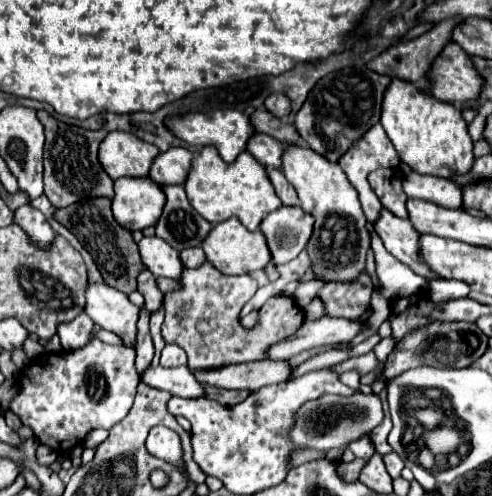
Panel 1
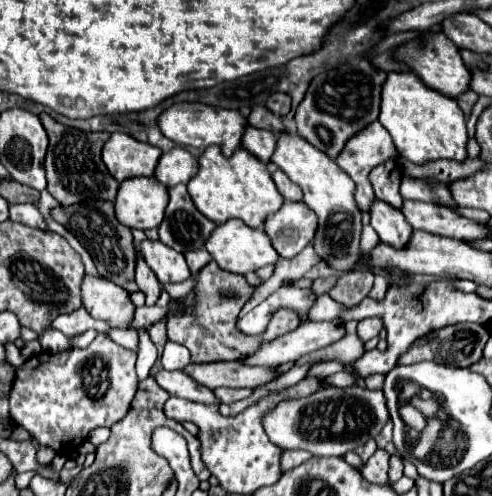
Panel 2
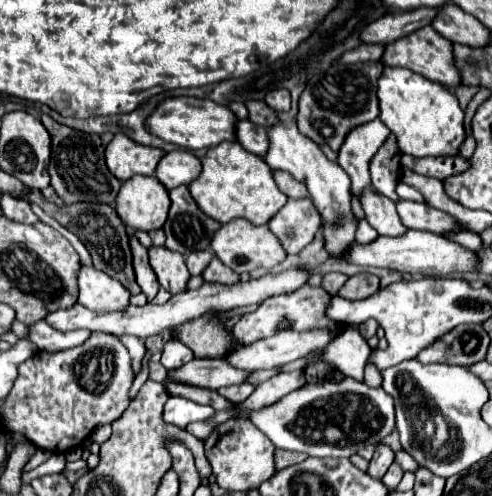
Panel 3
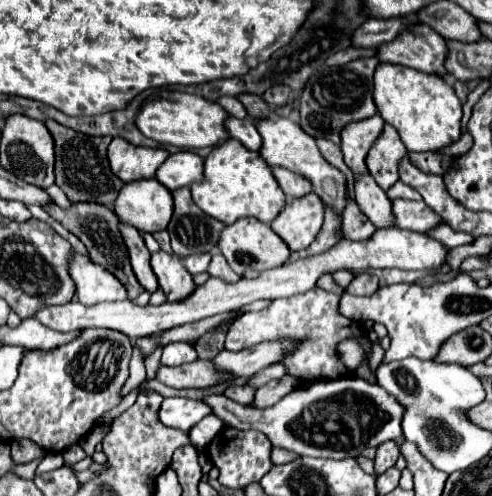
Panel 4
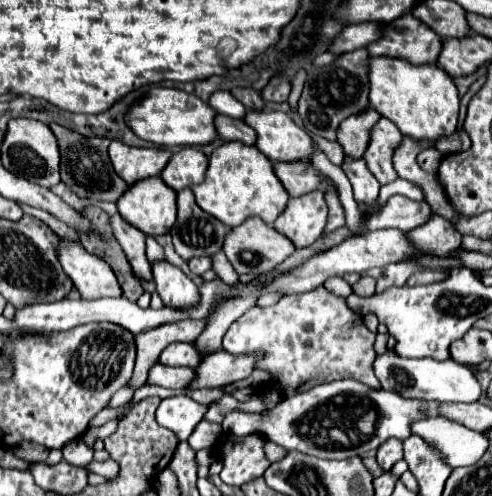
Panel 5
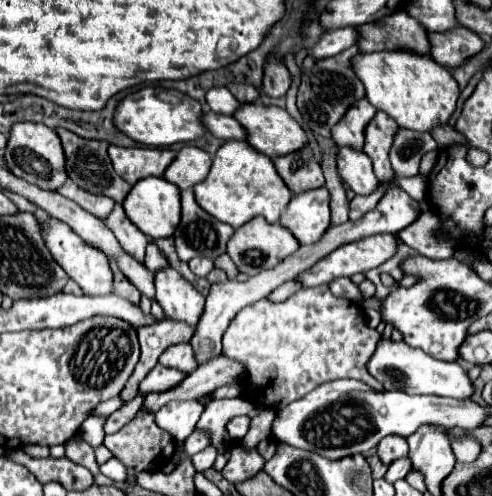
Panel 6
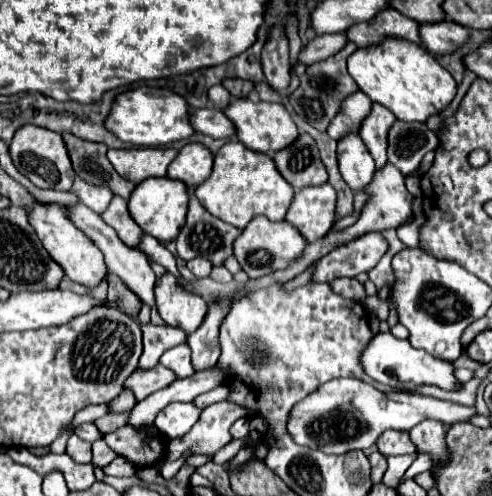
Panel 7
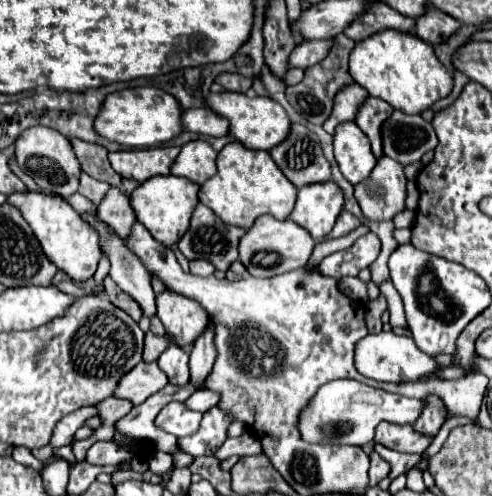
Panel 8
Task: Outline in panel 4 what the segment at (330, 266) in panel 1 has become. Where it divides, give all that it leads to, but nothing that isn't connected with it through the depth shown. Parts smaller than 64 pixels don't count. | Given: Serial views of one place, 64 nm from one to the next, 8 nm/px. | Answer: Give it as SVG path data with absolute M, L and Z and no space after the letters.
M274 116L274 118L262 118L262 120L256 120L256 128L262 136L262 148L260 148L260 154L262 158L270 164L270 166L284 166L288 170L294 170L294 172L300 172L302 176L310 178L312 184L314 184L314 190L316 194L322 198L324 204L330 204L334 210L342 212L344 206L346 206L346 200L344 200L344 188L346 188L346 178L340 170L336 170L334 166L330 166L316 142L312 136L308 136L298 124L294 124L290 118L282 118L282 116Z

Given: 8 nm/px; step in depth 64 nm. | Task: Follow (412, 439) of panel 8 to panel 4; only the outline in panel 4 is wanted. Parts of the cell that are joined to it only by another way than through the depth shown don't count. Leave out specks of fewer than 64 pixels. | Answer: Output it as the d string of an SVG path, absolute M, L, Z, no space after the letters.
M388 440L388 442L380 444L380 448L376 452L376 458L374 458L374 462L376 462L376 474L382 474L388 468L392 468L396 464L398 456L400 456L400 448L398 448L396 442Z

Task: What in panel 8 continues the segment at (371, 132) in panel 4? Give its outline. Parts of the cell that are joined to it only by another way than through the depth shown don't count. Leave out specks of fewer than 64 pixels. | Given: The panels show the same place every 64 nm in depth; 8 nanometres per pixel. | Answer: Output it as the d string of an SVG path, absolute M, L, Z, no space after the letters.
M356 82L342 86L340 92L336 92L336 96L334 96L334 108L332 108L330 118L324 122L324 130L328 134L334 134L334 128L338 124L342 124L346 120L354 120L360 102L366 96L368 96L368 92L360 84L356 84Z

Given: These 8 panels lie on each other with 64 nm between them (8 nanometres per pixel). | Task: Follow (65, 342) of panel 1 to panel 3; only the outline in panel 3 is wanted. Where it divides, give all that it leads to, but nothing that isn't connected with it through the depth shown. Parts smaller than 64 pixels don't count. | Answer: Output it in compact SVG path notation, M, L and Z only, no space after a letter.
M296 266L296 268L288 268L288 270L282 270L278 274L272 274L268 272L266 276L258 278L258 280L248 280L248 282L238 282L238 284L216 284L216 282L206 282L202 284L198 290L188 290L184 292L184 296L172 296L166 304L162 306L154 306L154 304L146 304L146 306L128 306L124 310L116 310L116 312L92 312L88 308L84 308L82 304L74 304L72 308L66 308L66 310L56 310L56 312L50 312L46 314L46 322L56 328L56 330L62 330L62 332L68 332L68 330L78 330L78 328L88 328L88 330L100 330L100 332L108 332L108 334L116 334L116 336L122 336L122 334L132 334L132 336L138 336L140 340L146 340L150 336L156 336L164 330L174 330L190 320L196 320L204 314L210 314L210 312L226 312L226 310L232 310L236 306L248 306L248 304L256 304L256 302L264 302L266 298L272 298L272 296L278 296L278 294L290 294L290 292L296 292L298 288L302 288L308 278L312 276L312 268L308 266Z

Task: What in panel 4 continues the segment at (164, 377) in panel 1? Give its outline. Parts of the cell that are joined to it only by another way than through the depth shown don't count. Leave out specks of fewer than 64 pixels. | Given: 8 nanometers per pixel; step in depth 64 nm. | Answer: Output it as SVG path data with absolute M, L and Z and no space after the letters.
M338 378L332 382L316 382L310 386L302 386L302 388L296 388L294 392L286 394L278 404L264 408L264 410L252 408L252 406L242 406L226 396L208 396L204 402L212 408L212 412L220 420L224 420L226 426L234 426L236 430L258 430L268 436L272 446L292 450L300 456L334 458L334 460L342 460L342 458L350 458L350 456L356 458L366 448L376 448L386 440L396 440L396 438L404 436L402 418L404 418L406 408L378 384L372 386L360 378Z

